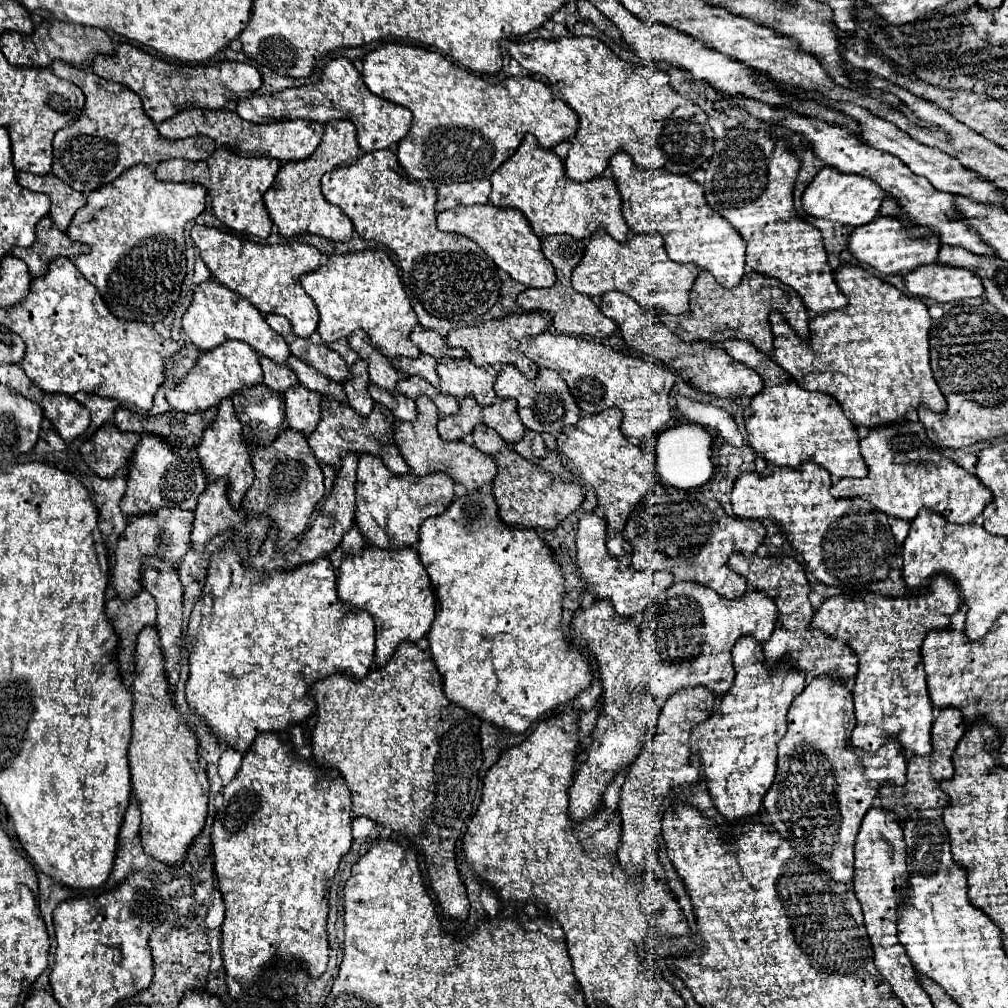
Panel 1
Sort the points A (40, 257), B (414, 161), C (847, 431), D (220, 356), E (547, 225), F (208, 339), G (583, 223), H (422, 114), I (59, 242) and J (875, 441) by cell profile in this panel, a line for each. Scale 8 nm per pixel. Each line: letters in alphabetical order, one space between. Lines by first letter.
A I
B H
C
D
E G
F
J

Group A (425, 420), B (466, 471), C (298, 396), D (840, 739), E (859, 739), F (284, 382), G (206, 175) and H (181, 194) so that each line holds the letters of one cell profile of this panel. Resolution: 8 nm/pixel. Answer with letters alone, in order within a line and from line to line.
A B
C
D
E
F
G
H

